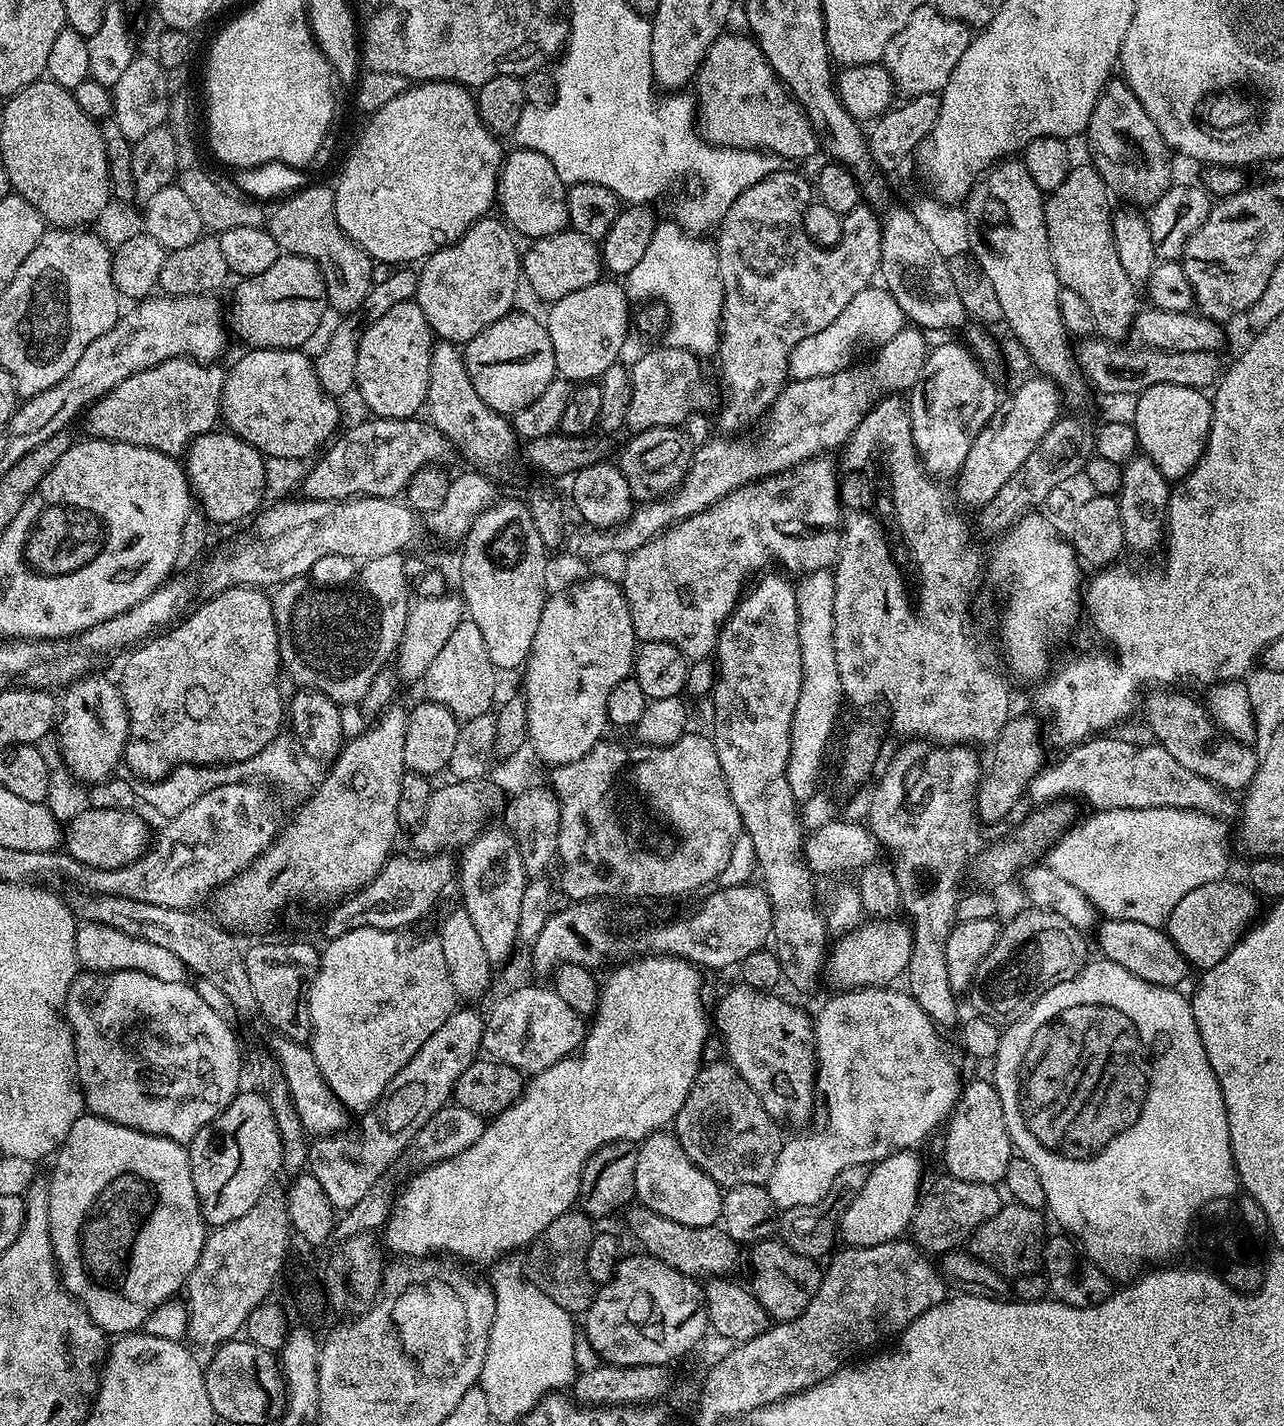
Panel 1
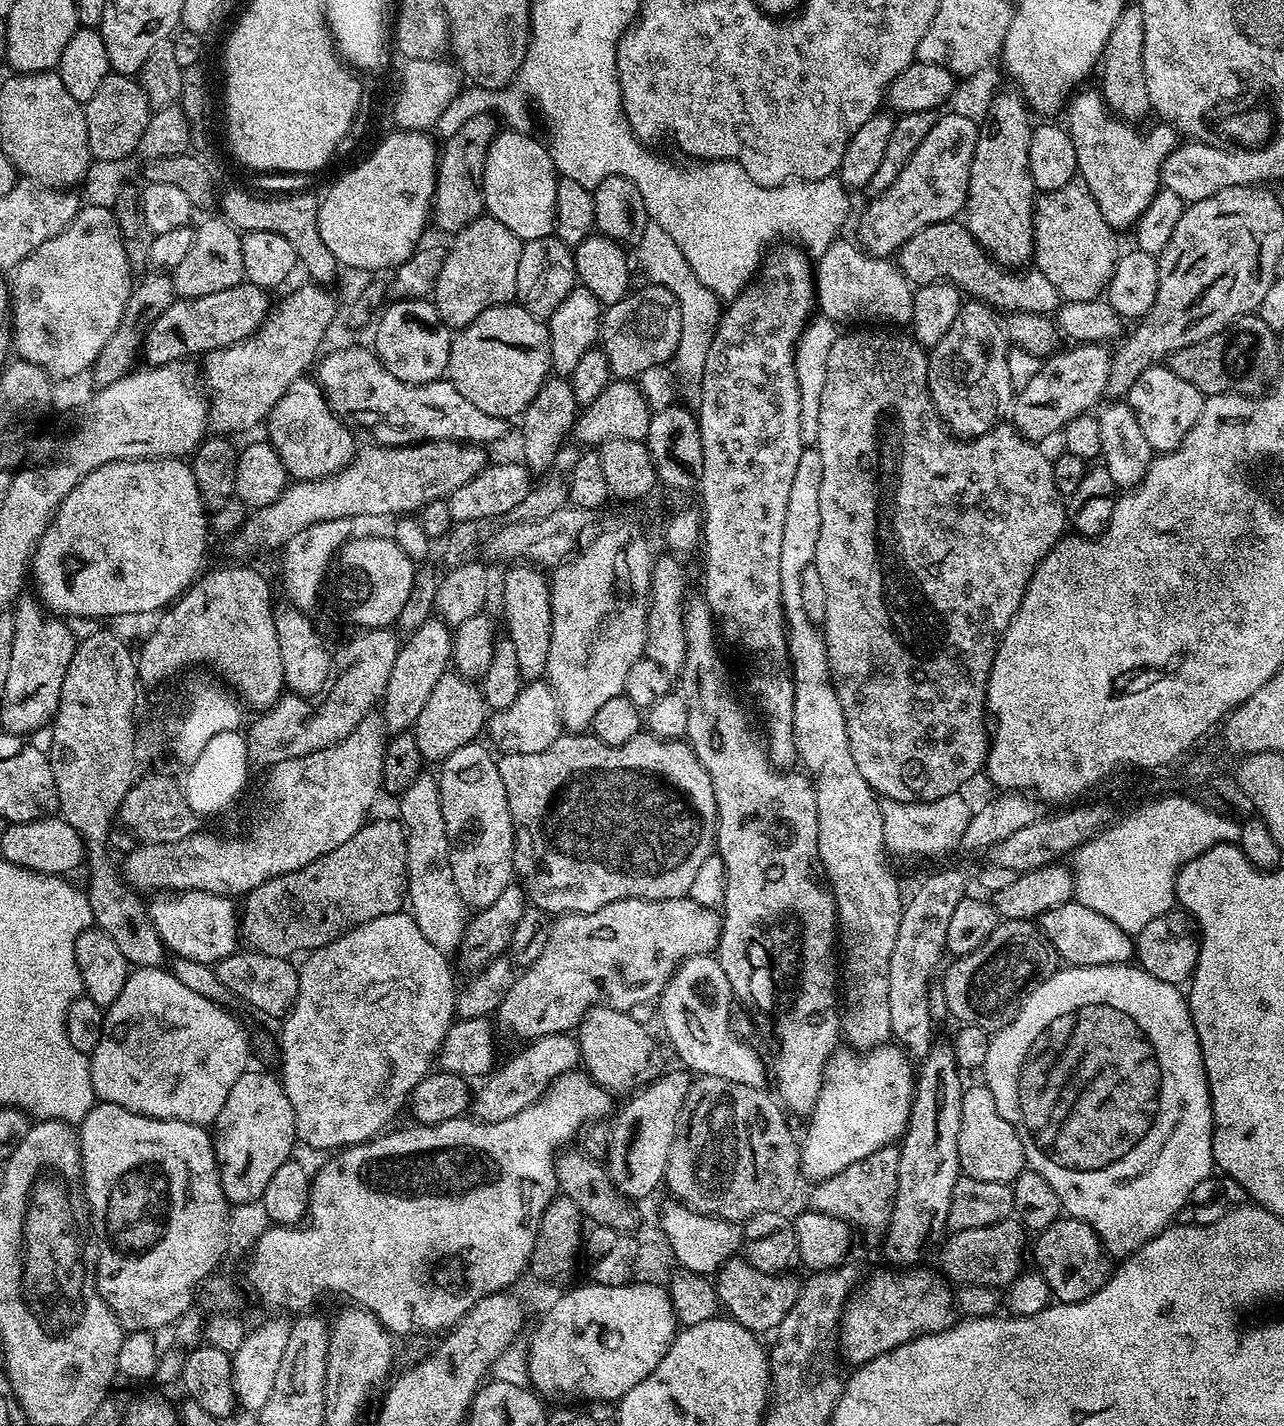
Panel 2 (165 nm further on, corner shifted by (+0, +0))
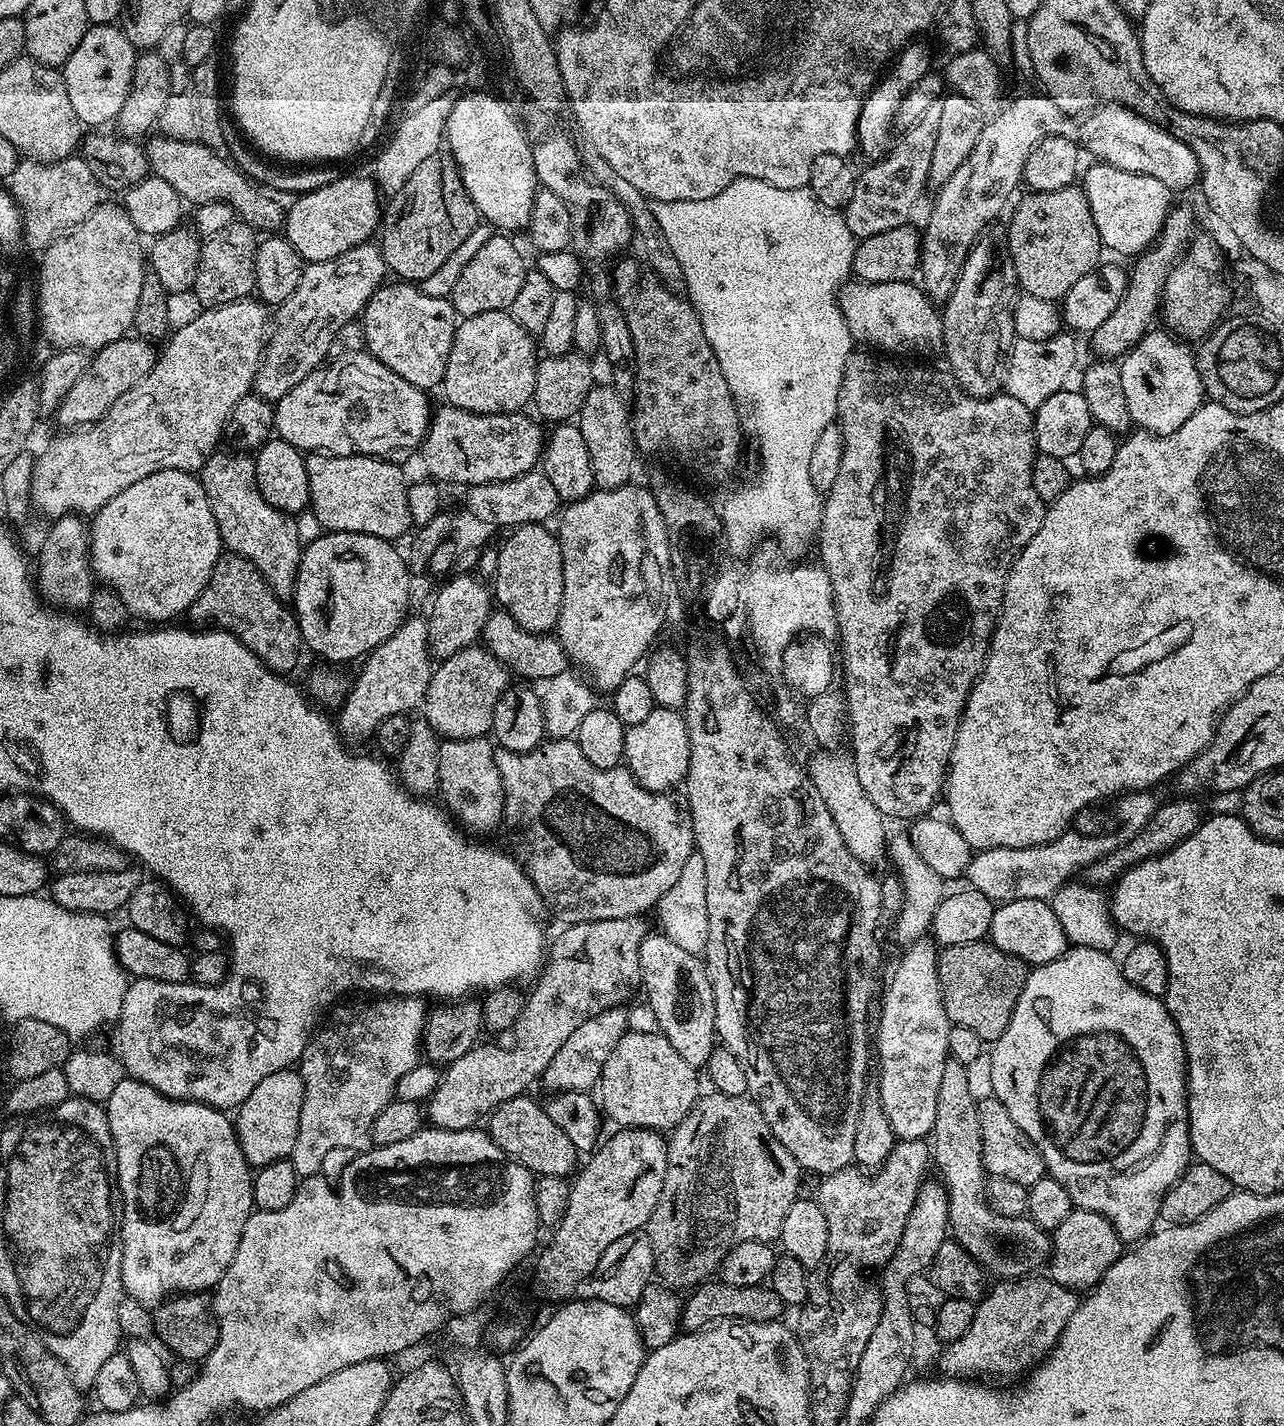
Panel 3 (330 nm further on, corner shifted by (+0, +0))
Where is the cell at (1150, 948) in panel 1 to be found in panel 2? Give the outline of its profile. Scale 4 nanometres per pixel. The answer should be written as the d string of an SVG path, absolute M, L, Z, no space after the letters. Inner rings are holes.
M1069 902L1058 906L1053 912L1045 912L1039 917L1040 931L1054 946L1057 957L1065 965L1085 968L1099 964L1127 964L1134 956L1134 940L1122 931L1110 918L1102 918L1086 906Z

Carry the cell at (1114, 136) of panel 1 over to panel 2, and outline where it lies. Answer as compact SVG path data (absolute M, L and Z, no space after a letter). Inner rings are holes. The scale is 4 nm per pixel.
M1129 3L1122 10L1118 22L1114 22L1114 30L1110 30L1110 38L1106 38L1102 67L1099 69L1099 91L1108 109L1115 112L1121 120L1140 122L1144 115L1152 112L1150 94L1146 90L1146 70L1144 69L1144 23L1139 3Z

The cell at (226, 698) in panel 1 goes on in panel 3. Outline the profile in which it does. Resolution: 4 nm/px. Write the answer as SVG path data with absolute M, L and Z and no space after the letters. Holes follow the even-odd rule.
M235 554L221 555L220 561L214 566L210 574L210 582L198 594L198 598L192 603L190 616L196 620L205 620L205 625L216 630L229 632L231 636L237 636L258 659L263 660L272 672L281 674L292 674L296 663L300 660L300 648L302 652L302 641L300 639L300 627L296 621L295 611L285 601L278 599L274 590L262 578L262 574L245 556Z

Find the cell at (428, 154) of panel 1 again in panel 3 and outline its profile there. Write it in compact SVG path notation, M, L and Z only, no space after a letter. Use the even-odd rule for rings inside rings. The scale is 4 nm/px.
M361 174L341 175L340 180L297 195L293 199L296 201L287 205L282 235L308 264L338 258L338 254L346 254L346 250L354 250L354 246L367 244L377 235L382 219L380 199L382 196L376 181Z

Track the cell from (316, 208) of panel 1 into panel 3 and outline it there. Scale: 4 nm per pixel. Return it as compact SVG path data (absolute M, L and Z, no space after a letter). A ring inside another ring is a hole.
M163 134L153 135L148 142L146 151L151 175L170 182L170 186L178 190L181 200L189 205L226 202L243 223L264 234L271 233L283 225L285 205L283 203L280 205L275 200L277 199L275 195L261 190L252 180L244 176L231 159L223 156L223 160L214 149L207 148L204 142L175 140Z

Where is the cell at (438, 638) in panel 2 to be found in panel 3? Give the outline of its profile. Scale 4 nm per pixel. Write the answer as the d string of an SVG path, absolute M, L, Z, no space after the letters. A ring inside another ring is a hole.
M452 574L443 581L444 585L432 600L432 609L426 612L428 621L428 647L437 661L458 654L458 650L473 647L481 639L486 618L494 610L494 592L476 574Z

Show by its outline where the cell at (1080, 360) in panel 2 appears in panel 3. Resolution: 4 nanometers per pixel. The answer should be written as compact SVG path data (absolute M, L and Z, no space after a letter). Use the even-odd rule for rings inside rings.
M1173 207L1169 211L1166 222L1162 230L1158 233L1152 245L1144 249L1135 257L1136 265L1130 268L1128 277L1128 288L1122 294L1118 306L1114 306L1114 314L1098 326L1090 334L1092 348L1104 358L1120 358L1125 352L1130 351L1137 342L1140 341L1144 333L1149 331L1152 315L1161 311L1161 296L1164 293L1164 283L1167 276L1179 261L1181 257L1188 252L1193 243L1192 231L1196 228L1196 220L1192 217L1192 212L1188 208Z

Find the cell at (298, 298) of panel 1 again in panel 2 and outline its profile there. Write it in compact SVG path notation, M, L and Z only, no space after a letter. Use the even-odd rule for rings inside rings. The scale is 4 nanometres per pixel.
M247 282L230 290L218 290L218 294L206 294L189 300L177 298L170 310L166 310L148 328L144 335L142 360L145 365L174 364L187 361L188 356L203 357L205 354L241 344L264 325L268 317L269 293Z

